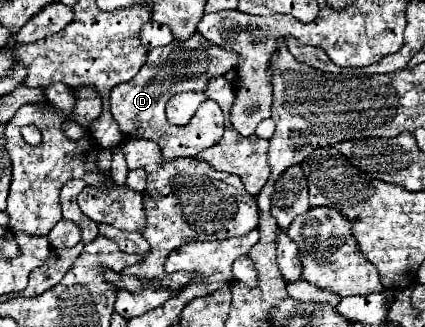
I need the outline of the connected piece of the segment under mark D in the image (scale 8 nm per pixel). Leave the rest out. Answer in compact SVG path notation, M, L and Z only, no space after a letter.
M195 33L187 41L173 41L165 47L155 47L147 53L147 63L127 83L121 83L111 91L111 113L119 123L125 137L143 137L155 141L167 159L195 157L199 151L213 147L223 137L223 111L215 101L205 101L185 127L171 125L165 117L167 101L183 89L205 89L207 81L225 75L237 65L239 55L235 51L211 45L201 33Z

